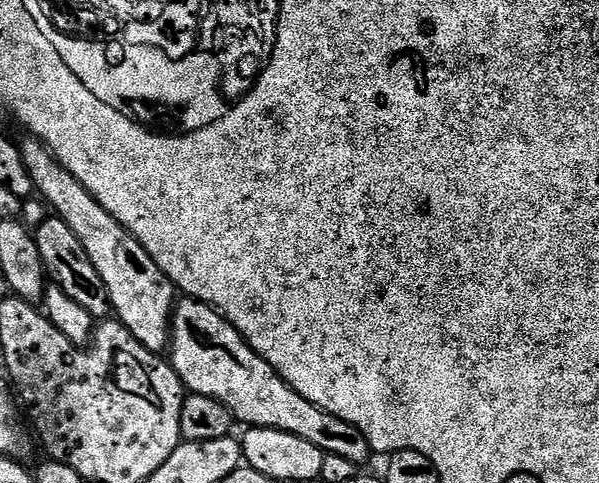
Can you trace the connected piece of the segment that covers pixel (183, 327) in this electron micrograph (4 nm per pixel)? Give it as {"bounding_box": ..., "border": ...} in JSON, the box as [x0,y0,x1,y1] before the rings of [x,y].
{"bounding_box":[168,297,372,465],"border":[[[182,297],[175,302],[174,313],[170,317],[168,359],[174,372],[182,379],[183,388],[189,394],[212,397],[220,401],[220,405],[228,408],[239,424],[246,423],[247,428],[267,427],[284,433],[292,433],[296,437],[304,437],[304,441],[316,445],[316,449],[320,449],[325,454],[344,457],[359,465],[365,465],[372,458],[368,437],[364,437],[360,429],[348,425],[348,421],[340,421],[340,417],[332,417],[324,413],[319,407],[314,407],[312,401],[304,401],[304,397],[300,397],[296,389],[286,384],[278,376],[277,371],[272,369],[272,365],[264,361],[262,355],[258,355],[248,346],[243,335],[219,311],[198,299]]]}

